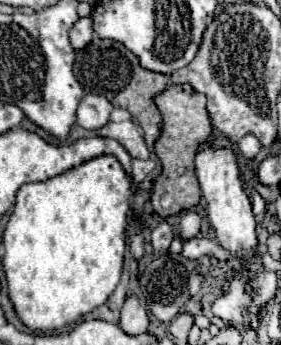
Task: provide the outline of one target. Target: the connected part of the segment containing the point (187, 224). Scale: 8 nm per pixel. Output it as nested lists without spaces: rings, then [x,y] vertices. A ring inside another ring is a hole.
[[[192,210],[184,212],[182,220],[180,220],[180,236],[182,240],[190,240],[194,236],[200,234],[200,216]]]

